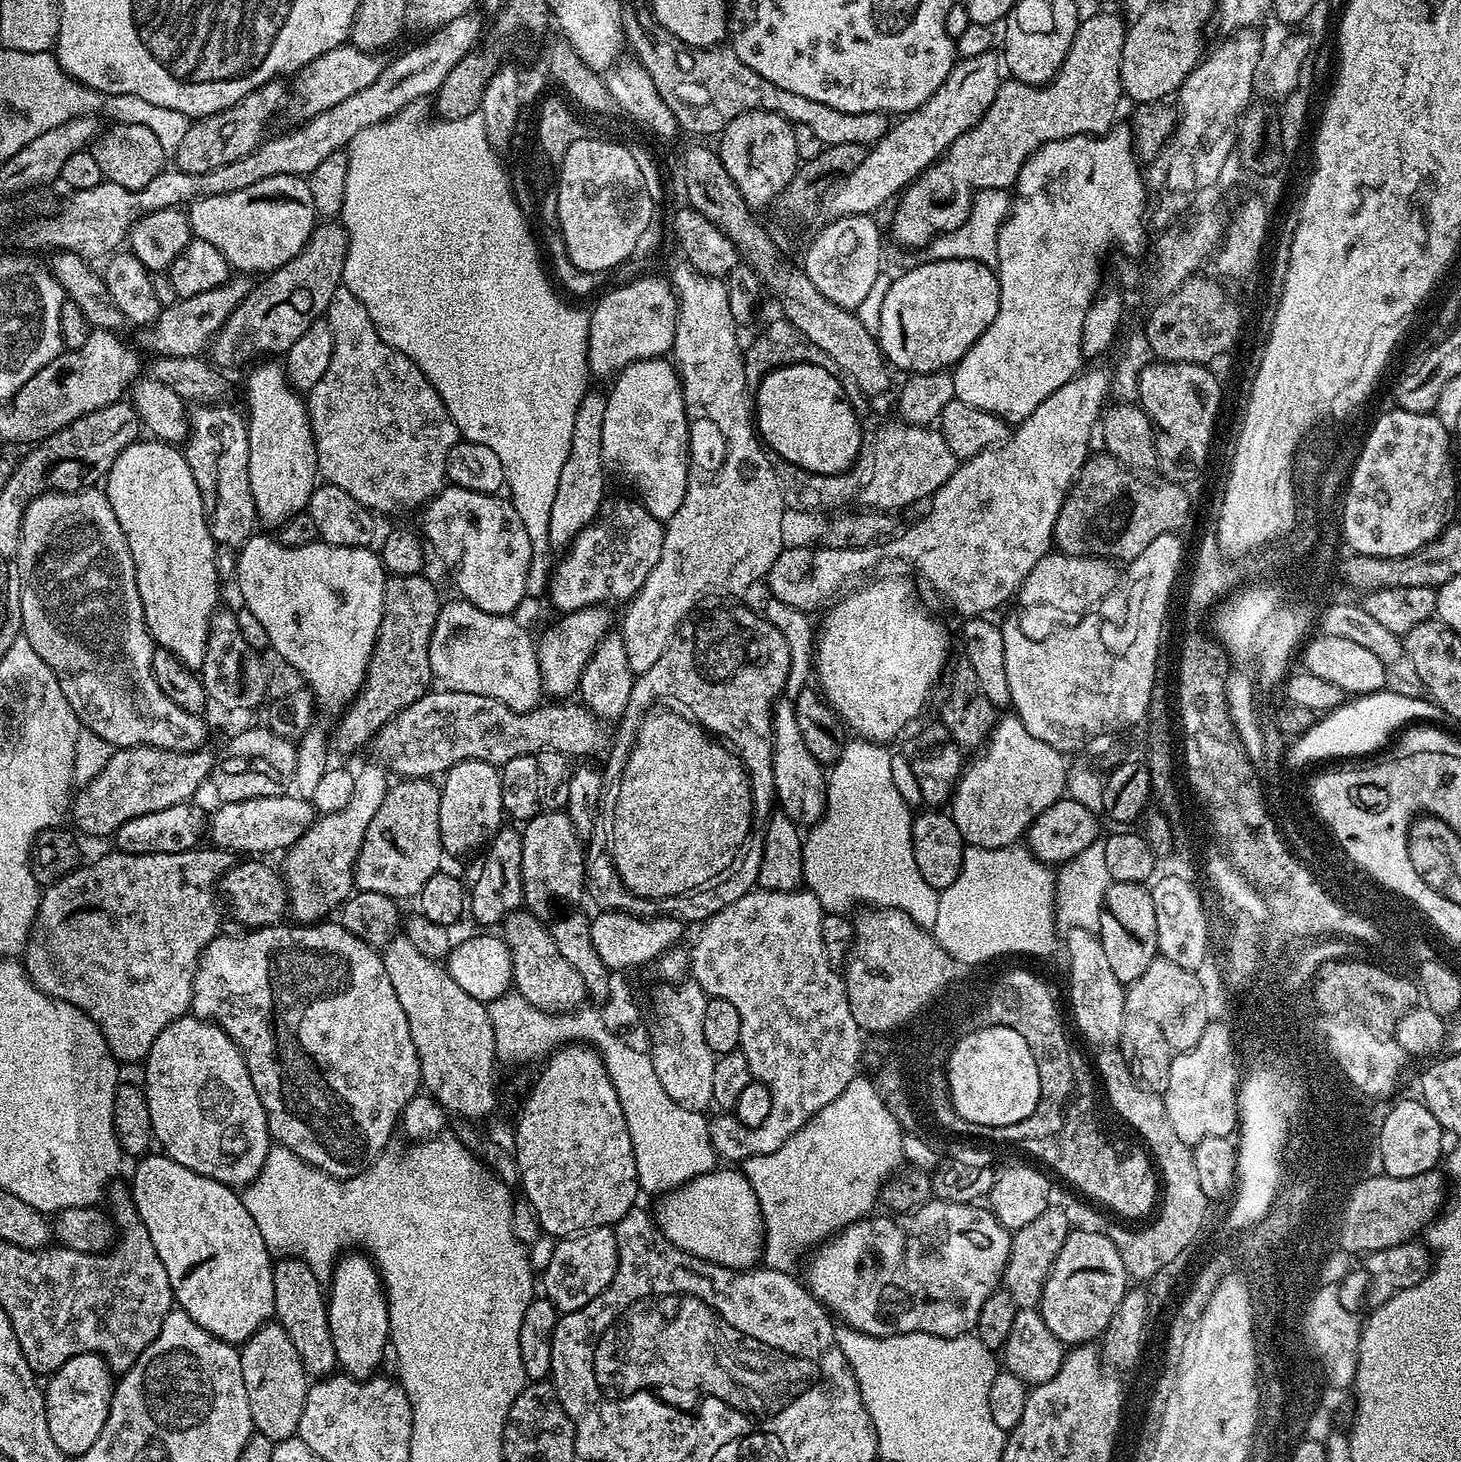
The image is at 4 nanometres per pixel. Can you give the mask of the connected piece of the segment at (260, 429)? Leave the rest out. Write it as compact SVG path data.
M268 362L257 363L248 376L250 494L254 494L259 523L279 526L286 518L307 509L310 494L318 486L316 443L305 397L292 387L279 363L264 363Z

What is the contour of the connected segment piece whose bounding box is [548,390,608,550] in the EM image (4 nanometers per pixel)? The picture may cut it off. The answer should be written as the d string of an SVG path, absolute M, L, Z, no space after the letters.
M588 390L581 400L575 415L571 435L569 457L563 463L558 479L558 490L550 513L548 540L553 549L564 550L578 533L595 520L604 496L604 472L606 465L602 458L602 422L606 415L607 395L603 391Z

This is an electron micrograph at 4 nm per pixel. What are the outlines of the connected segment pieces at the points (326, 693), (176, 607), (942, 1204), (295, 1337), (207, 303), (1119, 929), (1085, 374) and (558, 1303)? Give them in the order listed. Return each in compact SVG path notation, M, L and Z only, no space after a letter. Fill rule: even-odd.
M253 534L246 543L240 545L236 560L236 584L240 587L240 596L243 607L250 610L250 614L254 614L254 618L258 618L258 622L262 622L262 627L266 629L266 638L268 639L268 647L278 650L278 654L282 654L282 658L286 658L286 662L290 666L294 666L294 670L298 670L298 674L302 674L305 685L310 689L319 711L343 713L355 698L360 687L363 686L364 676L367 674L367 666L370 662L371 652L374 650L376 635L379 632L379 623L382 622L383 612L383 586L386 579L384 563L381 562L379 555L371 547L366 548L343 548L342 546L334 546L333 544L325 544L317 542L310 546L298 546L291 548L290 546L282 546L271 535L260 536L261 534Z
M137 439L118 454L108 471L107 484L114 518L118 518L134 558L148 633L187 668L198 670L206 655L210 618L218 611L220 572L216 569L218 545L208 529L202 494L198 494L198 482L190 474L183 451L160 439Z
M933 1198L920 1208L903 1214L883 1214L884 1216L869 1215L862 1220L856 1220L847 1224L843 1230L831 1237L827 1242L819 1245L807 1257L808 1269L805 1270L803 1279L812 1297L824 1305L833 1317L841 1316L843 1323L849 1328L856 1328L871 1336L894 1336L898 1332L925 1332L935 1336L963 1336L971 1333L978 1322L978 1314L982 1310L982 1302L990 1298L992 1292L1001 1287L1004 1279L1004 1271L1010 1258L1010 1246L1012 1245L1012 1232L998 1222L998 1218L987 1207L978 1207L975 1203L953 1204Z
M295 1258L277 1259L272 1265L272 1273L275 1323L282 1325L286 1334L290 1334L290 1342L294 1342L294 1347L302 1358L302 1366L308 1371L309 1377L323 1378L333 1375L338 1365L334 1354L334 1338L330 1338L328 1305L322 1282L314 1274L314 1270L310 1270L305 1260Z
M236 274L222 286L194 294L185 300L177 299L169 308L160 309L160 317L151 325L153 353L161 356L200 356L211 345L216 332L230 318L230 314L248 297L249 277Z
M1112 882L1105 892L1104 905L1098 925L1098 935L1102 942L1102 954L1114 973L1114 978L1122 985L1129 985L1146 971L1146 966L1157 958L1158 922L1154 919L1152 893L1144 884L1134 882Z
M1100 358L1091 364L1094 365L1077 372L1073 380L1058 386L1058 390L1054 390L1046 402L1040 403L1025 420L1015 425L1003 444L982 450L969 460L957 463L954 474L950 474L948 481L930 498L928 513L917 524L909 528L907 525L895 538L873 543L867 548L785 548L778 554L766 577L766 585L772 591L771 599L812 614L815 608L823 609L831 605L845 591L844 584L851 585L855 576L887 560L897 560L902 567L913 568L964 618L992 614L1011 596L1013 599L1024 585L1030 570L1034 570L1034 566L1038 566L1040 559L1047 556L1053 547L1056 519L1064 499L1090 458L1088 447L1092 444L1092 432L1094 436L1106 407L1104 399L1113 391L1113 361Z
M611 1227L589 1228L575 1236L557 1239L544 1268L543 1295L554 1305L557 1313L573 1312L589 1304L614 1278L618 1270L618 1242Z

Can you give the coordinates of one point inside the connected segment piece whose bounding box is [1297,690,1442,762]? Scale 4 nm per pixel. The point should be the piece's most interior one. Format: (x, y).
(1361, 722)

